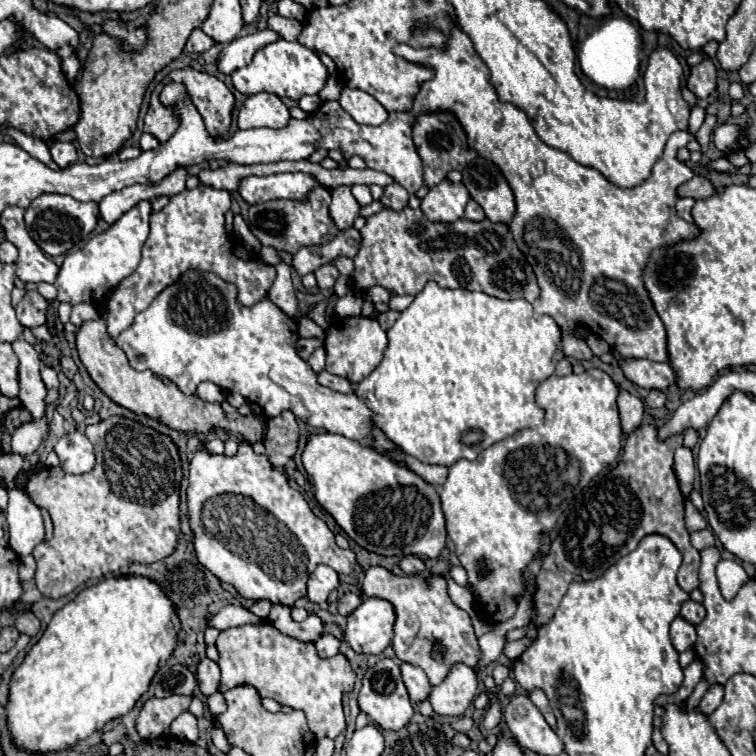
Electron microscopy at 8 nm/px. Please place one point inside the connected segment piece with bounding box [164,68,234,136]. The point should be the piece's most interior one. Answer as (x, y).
(211, 96)

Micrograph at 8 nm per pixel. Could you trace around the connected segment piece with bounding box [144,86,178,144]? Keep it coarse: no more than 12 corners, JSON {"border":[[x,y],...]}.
{"border":[[160,86],[152,92],[144,132],[164,144],[178,120],[160,104]]}

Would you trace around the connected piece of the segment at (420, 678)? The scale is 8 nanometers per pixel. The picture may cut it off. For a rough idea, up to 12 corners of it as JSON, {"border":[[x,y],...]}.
{"border":[[414,664],[400,666],[414,704],[430,696],[430,682]]}

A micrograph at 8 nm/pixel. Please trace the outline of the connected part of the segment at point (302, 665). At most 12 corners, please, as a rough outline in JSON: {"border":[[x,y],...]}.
{"border":[[270,622],[222,630],[220,690],[252,684],[302,710],[316,738],[344,732],[344,654]]}

